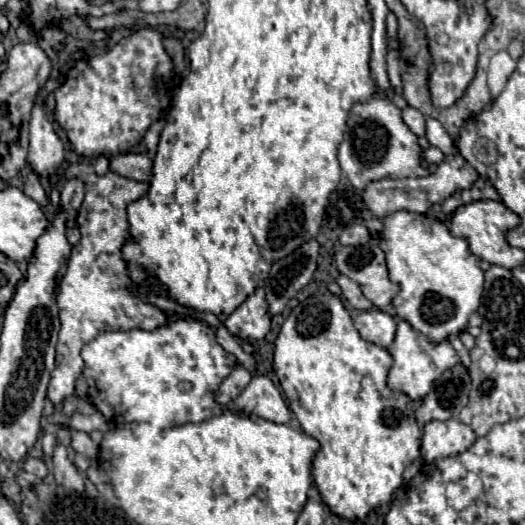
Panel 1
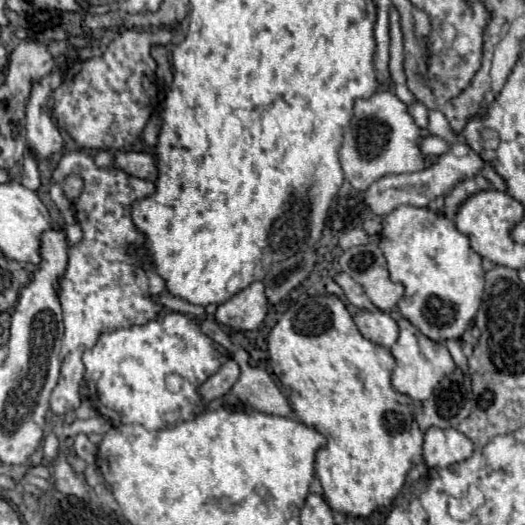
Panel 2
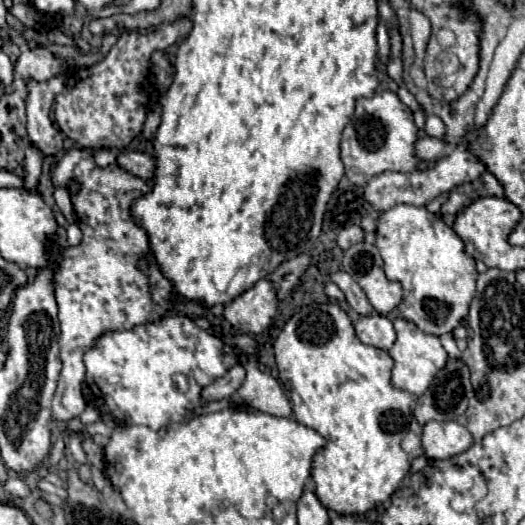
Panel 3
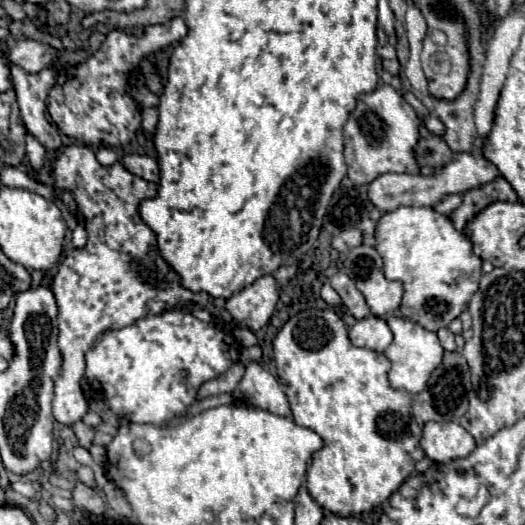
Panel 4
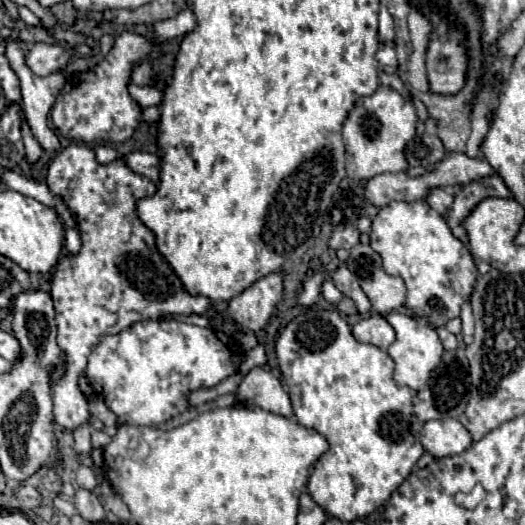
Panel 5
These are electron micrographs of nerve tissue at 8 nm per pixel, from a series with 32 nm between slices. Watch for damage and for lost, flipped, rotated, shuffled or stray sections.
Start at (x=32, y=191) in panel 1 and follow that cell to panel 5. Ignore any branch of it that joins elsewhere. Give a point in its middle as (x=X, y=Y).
(x=33, y=150)

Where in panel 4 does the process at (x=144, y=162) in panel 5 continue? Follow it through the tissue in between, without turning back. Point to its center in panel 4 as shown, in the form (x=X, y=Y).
(x=146, y=168)

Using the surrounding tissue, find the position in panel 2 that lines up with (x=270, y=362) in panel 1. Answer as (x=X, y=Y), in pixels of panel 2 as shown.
(x=263, y=354)

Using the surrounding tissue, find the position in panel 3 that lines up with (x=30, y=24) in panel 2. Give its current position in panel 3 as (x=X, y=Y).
(x=32, y=32)

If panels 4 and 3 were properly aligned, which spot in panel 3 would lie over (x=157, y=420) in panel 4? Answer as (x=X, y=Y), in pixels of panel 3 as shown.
(x=154, y=423)

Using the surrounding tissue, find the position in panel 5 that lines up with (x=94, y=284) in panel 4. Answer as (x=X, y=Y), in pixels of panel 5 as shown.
(x=91, y=285)

